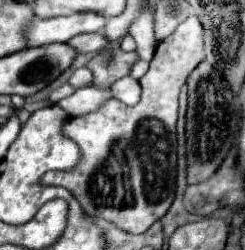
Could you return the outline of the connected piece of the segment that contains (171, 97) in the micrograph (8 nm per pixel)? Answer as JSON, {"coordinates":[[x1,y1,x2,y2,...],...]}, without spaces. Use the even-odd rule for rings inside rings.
{"coordinates":[[196,16,184,20,166,40,162,40,150,62,150,70,140,78,142,100,136,106,126,106,120,100,110,100,104,108,72,118,64,124,64,132,80,146,82,162,72,172,46,172,40,182,44,186,64,186,82,204,86,214,104,218,118,228,142,234,156,220,160,220,174,202,176,196,176,120,178,120,178,92,186,84,188,74,202,62,202,26]]}

